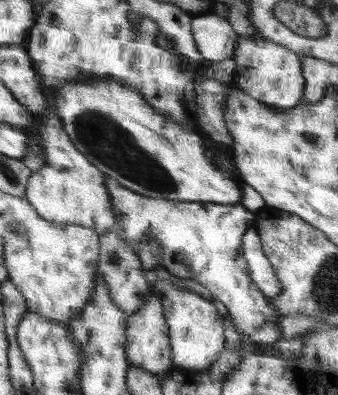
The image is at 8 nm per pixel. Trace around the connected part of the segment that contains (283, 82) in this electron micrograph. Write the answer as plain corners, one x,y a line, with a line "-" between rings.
240,35
232,58
236,65
234,83
250,97
274,109
291,109
301,105
304,95
302,57
295,51
266,40
262,36
246,39

